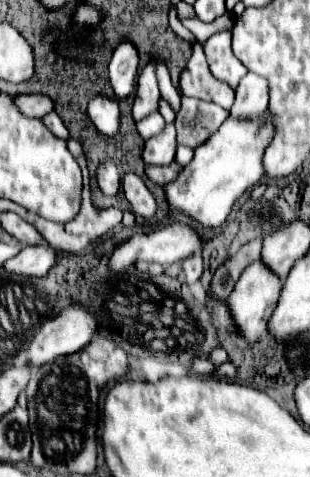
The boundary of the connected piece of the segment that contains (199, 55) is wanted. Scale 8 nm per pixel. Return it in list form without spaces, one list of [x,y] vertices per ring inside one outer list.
[[[200,42],[192,44],[192,56],[180,74],[180,94],[214,102],[226,110],[234,104],[234,90],[210,74]]]

